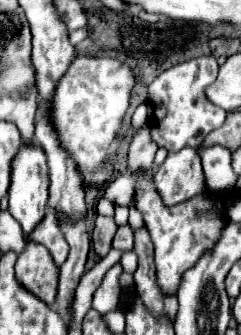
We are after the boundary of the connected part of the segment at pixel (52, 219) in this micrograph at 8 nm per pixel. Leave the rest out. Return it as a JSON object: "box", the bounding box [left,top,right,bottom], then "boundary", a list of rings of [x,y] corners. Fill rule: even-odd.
{"box":[32,210,70,266],"boundary":[[[48,210],[48,216],[44,216],[44,220],[36,228],[36,232],[32,232],[32,240],[38,244],[44,244],[52,252],[58,266],[64,264],[70,246],[68,246],[64,234],[60,230],[60,224],[58,224],[54,210]]]}

